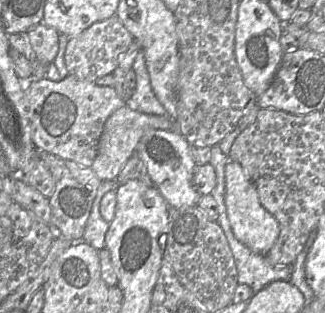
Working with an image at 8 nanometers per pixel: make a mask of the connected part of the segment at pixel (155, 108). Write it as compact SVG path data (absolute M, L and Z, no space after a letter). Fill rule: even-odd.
M143 50L138 52L132 69L136 73L136 88L126 104L141 113L167 116L166 109L153 92Z

